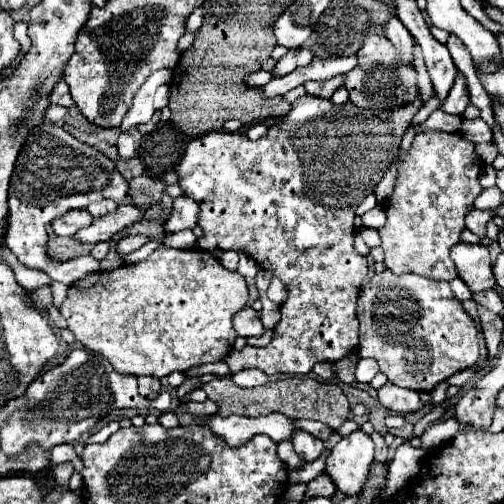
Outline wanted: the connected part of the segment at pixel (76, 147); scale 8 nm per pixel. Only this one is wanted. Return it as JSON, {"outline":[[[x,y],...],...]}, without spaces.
{"outline":[[[44,120],[26,138],[16,160],[8,194],[10,216],[8,230],[4,234],[4,246],[10,248],[24,266],[38,268],[46,272],[52,281],[71,286],[86,274],[98,272],[100,262],[94,260],[92,256],[80,256],[72,260],[52,258],[46,252],[48,224],[66,214],[68,210],[86,208],[88,204],[104,198],[110,198],[120,204],[126,192],[128,184],[120,176],[120,172],[116,172],[112,160],[108,160],[104,154],[90,148],[88,144],[78,142],[64,128],[58,128],[52,122]]]}

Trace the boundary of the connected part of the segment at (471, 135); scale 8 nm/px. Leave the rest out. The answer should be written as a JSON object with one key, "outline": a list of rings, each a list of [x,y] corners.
{"outline":[[[464,118],[462,124],[460,124],[460,132],[464,134],[464,138],[472,140],[474,144],[492,140],[492,130],[490,130],[490,126],[482,118],[474,118],[474,120],[466,120]]]}

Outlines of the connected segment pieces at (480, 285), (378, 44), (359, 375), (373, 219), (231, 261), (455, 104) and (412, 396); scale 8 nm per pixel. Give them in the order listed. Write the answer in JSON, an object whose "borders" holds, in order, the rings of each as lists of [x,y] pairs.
{"borders":[[[[458,242],[456,246],[452,246],[450,258],[456,264],[458,276],[470,286],[472,292],[490,290],[496,284],[490,254],[482,244]]],[[[368,36],[358,50],[358,66],[346,74],[346,84],[350,92],[350,102],[362,108],[396,108],[406,102],[412,102],[418,94],[416,70],[398,60],[398,52],[392,42],[384,36]]],[[[360,358],[356,366],[356,380],[358,382],[370,382],[374,374],[378,372],[378,362],[374,358]]],[[[380,206],[362,214],[362,226],[364,228],[376,228],[378,230],[384,224],[386,224],[386,214],[384,214],[384,208],[380,208]]],[[[226,250],[226,252],[222,254],[222,258],[220,258],[222,266],[224,266],[224,268],[228,268],[228,270],[232,270],[232,272],[236,270],[238,260],[240,260],[240,252],[234,252],[234,250]]],[[[458,74],[456,82],[454,82],[454,86],[452,86],[452,90],[450,90],[448,98],[446,98],[446,102],[442,104],[442,108],[448,114],[460,116],[466,110],[468,104],[470,104],[470,94],[466,92],[466,78],[464,78],[464,74]]],[[[390,380],[378,390],[378,400],[382,402],[382,406],[386,406],[394,412],[400,412],[400,414],[418,412],[422,408],[420,394],[416,390],[400,388],[400,386],[392,384]]]]}

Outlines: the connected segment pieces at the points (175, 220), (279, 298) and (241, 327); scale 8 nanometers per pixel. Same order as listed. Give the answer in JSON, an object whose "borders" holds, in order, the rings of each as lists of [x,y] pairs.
{"borders":[[[[178,196],[174,200],[174,208],[170,218],[164,224],[166,232],[178,232],[184,228],[194,228],[198,222],[198,214],[200,214],[200,206],[196,206],[196,202],[188,196]]],[[[272,278],[270,282],[270,288],[268,288],[268,298],[274,302],[274,304],[282,304],[284,298],[286,298],[286,286],[278,280],[278,278]]],[[[246,306],[242,312],[238,312],[234,316],[234,330],[238,332],[238,336],[244,336],[244,338],[262,336],[266,332],[262,320],[258,318],[258,314],[250,306]]]]}

